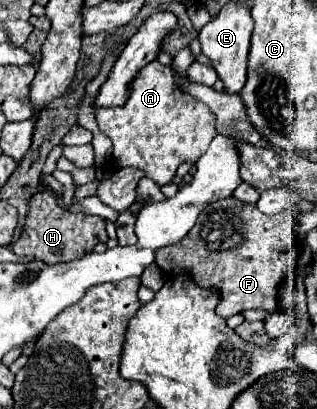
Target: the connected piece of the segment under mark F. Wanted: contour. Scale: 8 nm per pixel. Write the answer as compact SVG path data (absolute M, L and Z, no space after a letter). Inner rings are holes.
M234 196L208 204L198 216L198 224L184 236L182 242L158 248L156 264L168 274L192 274L198 284L214 286L222 292L222 300L216 312L224 318L250 310L264 308L276 310L278 284L294 266L294 212L286 210L278 216L266 216L258 212L256 204L242 202ZM252 242L262 242L262 248L252 248Z

